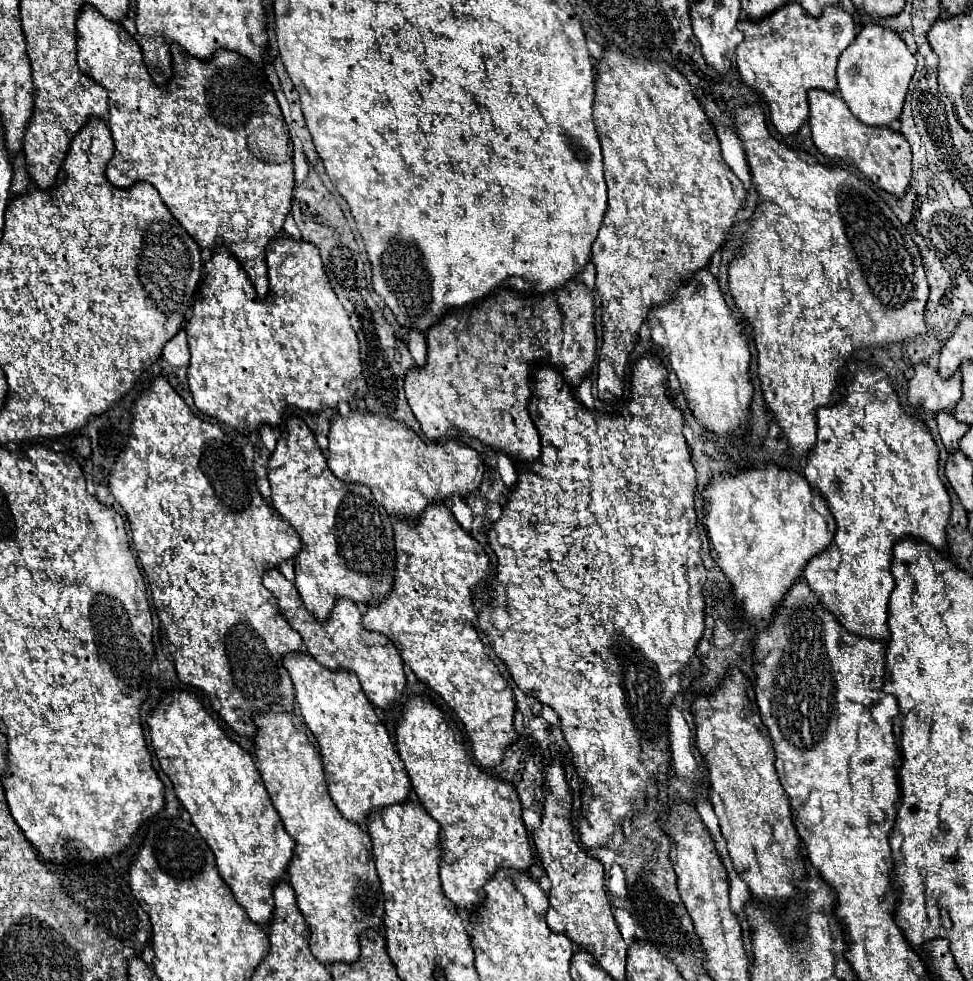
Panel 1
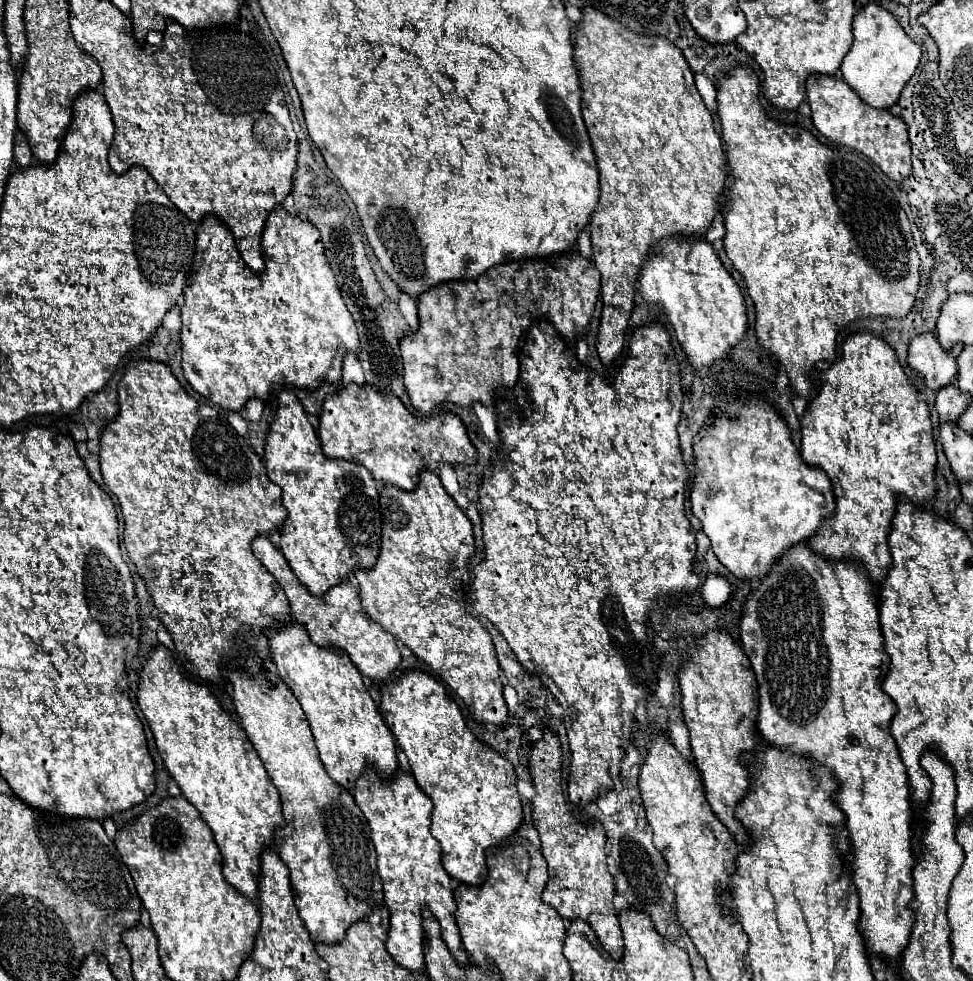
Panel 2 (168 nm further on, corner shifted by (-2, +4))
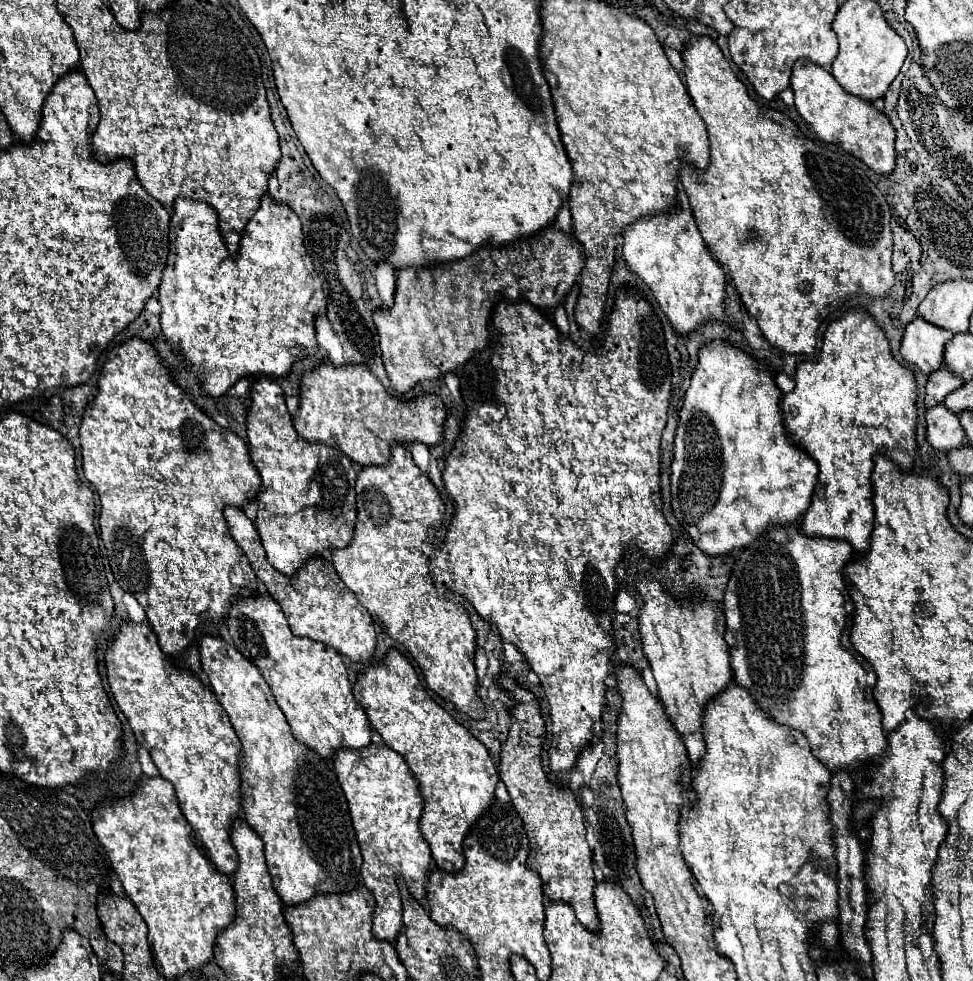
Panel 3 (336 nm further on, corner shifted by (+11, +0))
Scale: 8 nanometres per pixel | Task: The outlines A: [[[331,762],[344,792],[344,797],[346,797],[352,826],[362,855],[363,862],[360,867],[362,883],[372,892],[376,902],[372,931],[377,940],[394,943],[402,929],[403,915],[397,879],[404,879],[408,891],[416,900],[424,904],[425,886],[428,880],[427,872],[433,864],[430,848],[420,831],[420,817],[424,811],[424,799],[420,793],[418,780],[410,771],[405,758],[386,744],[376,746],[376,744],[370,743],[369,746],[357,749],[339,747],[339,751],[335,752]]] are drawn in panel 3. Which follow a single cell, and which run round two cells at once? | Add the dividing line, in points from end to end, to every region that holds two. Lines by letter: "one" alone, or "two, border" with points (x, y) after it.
A: one

